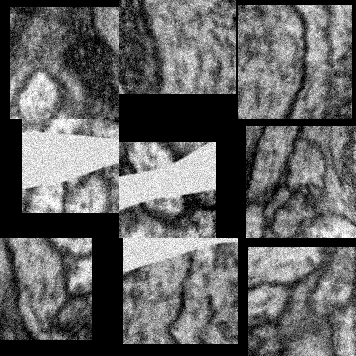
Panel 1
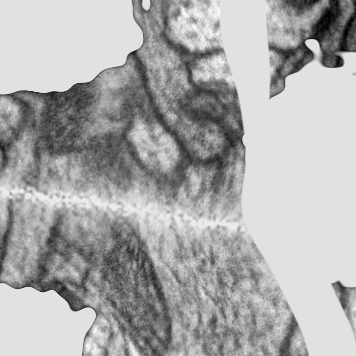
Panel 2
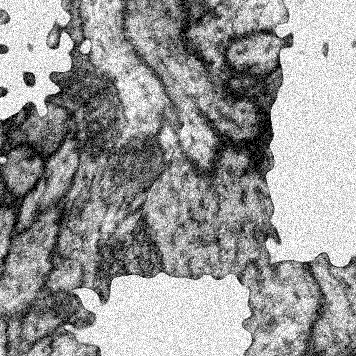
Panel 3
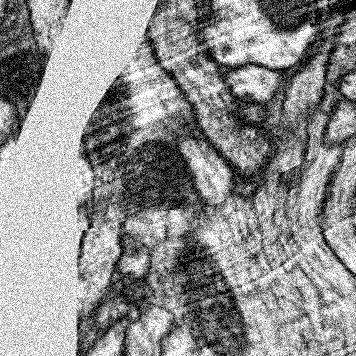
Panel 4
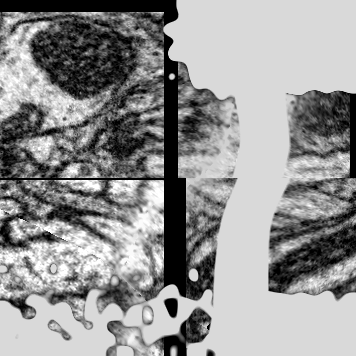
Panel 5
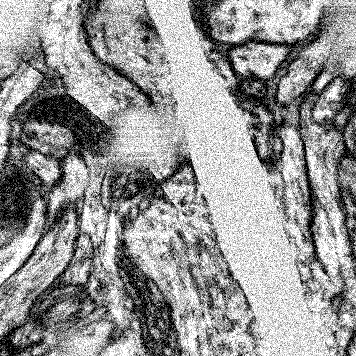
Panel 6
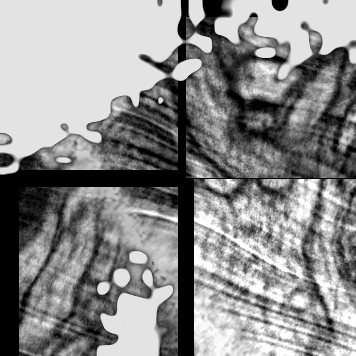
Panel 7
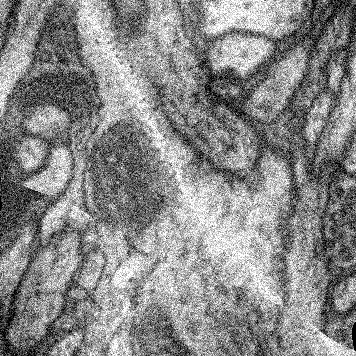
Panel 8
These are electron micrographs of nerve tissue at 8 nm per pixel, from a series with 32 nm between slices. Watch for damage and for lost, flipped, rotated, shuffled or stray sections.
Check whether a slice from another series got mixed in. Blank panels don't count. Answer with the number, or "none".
5

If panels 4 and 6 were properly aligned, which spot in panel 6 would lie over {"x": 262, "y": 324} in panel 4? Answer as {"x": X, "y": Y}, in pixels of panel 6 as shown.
{"x": 192, "y": 349}

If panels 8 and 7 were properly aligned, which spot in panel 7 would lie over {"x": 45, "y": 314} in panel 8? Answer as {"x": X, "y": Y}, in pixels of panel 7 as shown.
{"x": 54, "y": 315}

